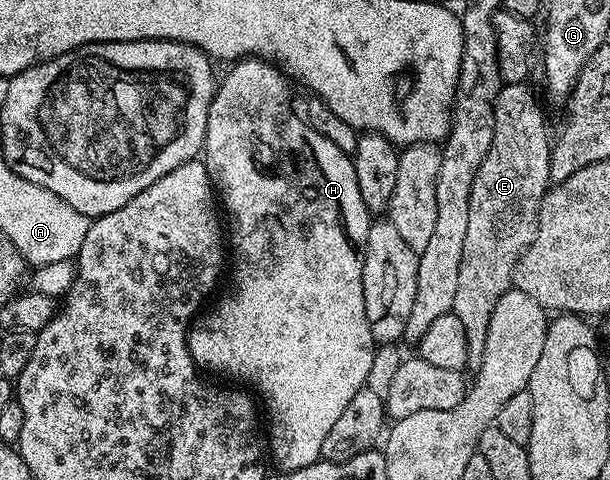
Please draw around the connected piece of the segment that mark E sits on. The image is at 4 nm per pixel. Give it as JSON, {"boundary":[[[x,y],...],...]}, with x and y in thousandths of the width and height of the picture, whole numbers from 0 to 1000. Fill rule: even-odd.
{"boundary":[[[864,171],[856,175],[826,175],[825,185],[815,196],[811,235],[808,238],[808,254],[811,256],[808,263],[808,304],[803,317],[795,321],[795,329],[782,354],[782,371],[775,371],[775,396],[769,402],[769,463],[762,485],[762,513],[756,513],[756,554],[749,569],[749,613],[743,619],[739,648],[746,652],[746,660],[756,671],[756,681],[762,688],[766,754],[772,763],[782,763],[789,754],[792,731],[795,729],[795,704],[802,696],[802,663],[808,654],[808,638],[815,638],[815,621],[821,621],[821,613],[828,613],[841,598],[838,573],[857,523],[877,502],[877,481],[884,460],[884,431],[892,408],[897,404],[897,394],[905,390],[907,383],[903,371],[903,302],[907,292],[900,275],[897,283],[897,254],[890,246],[890,225],[884,219],[884,208],[877,202],[877,192],[867,177],[869,173]]]}

